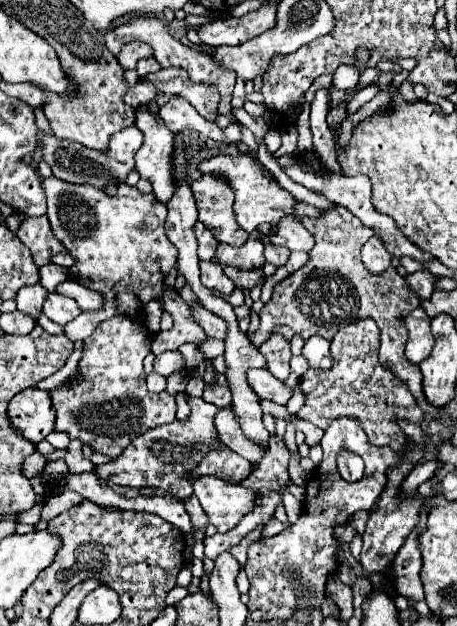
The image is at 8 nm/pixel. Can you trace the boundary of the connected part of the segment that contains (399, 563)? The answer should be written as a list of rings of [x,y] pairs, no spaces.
[[[424,503],[420,509],[420,521],[418,527],[408,535],[400,551],[396,553],[392,561],[392,571],[394,571],[394,585],[396,591],[402,597],[410,597],[414,601],[424,599],[422,583],[420,583],[420,567],[422,567],[422,555],[420,555],[420,543],[418,535],[424,531],[424,519],[428,517],[428,507],[430,503]]]

